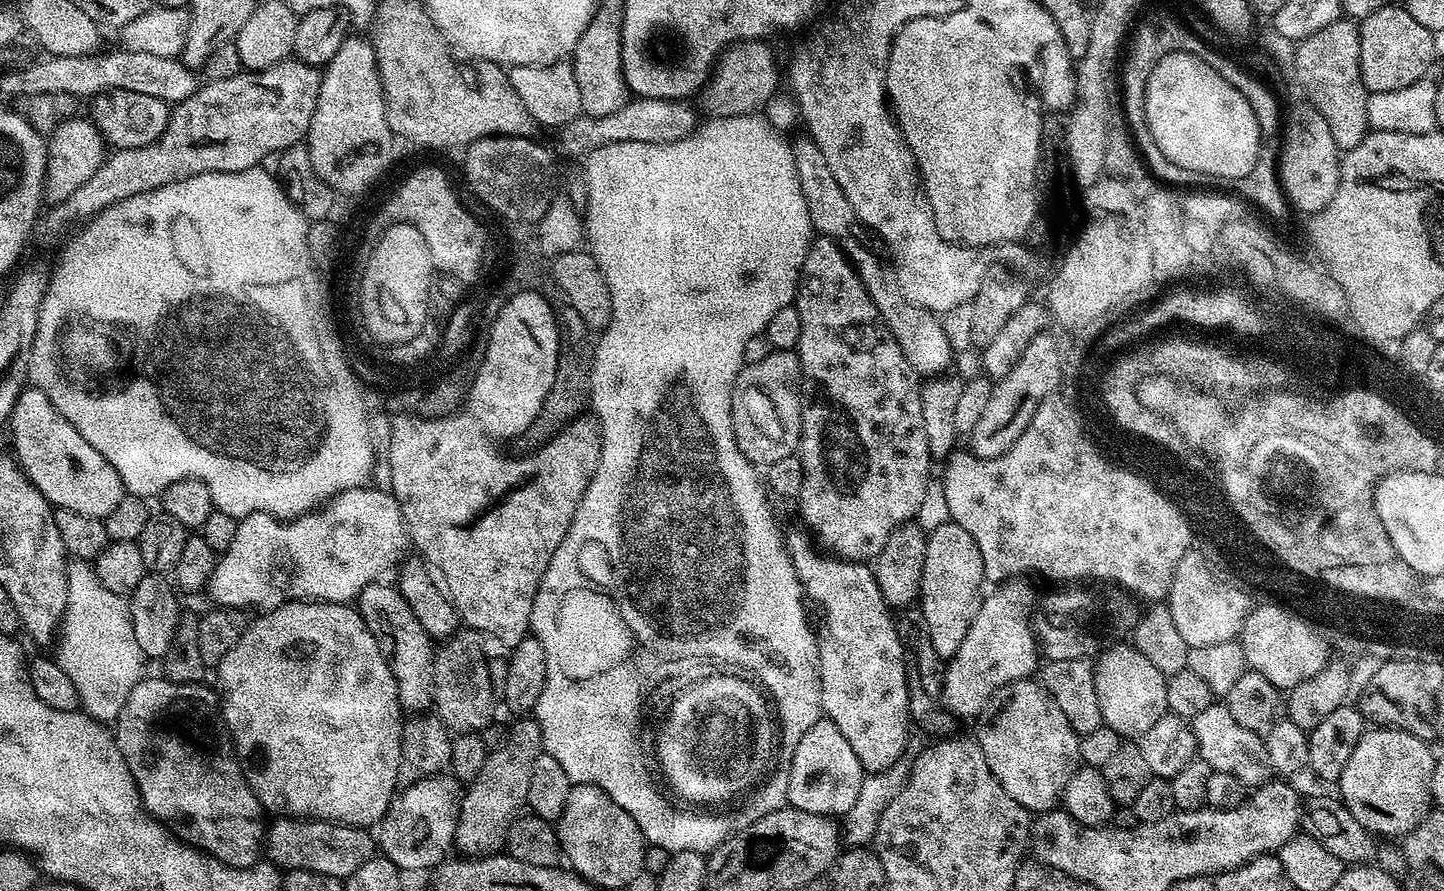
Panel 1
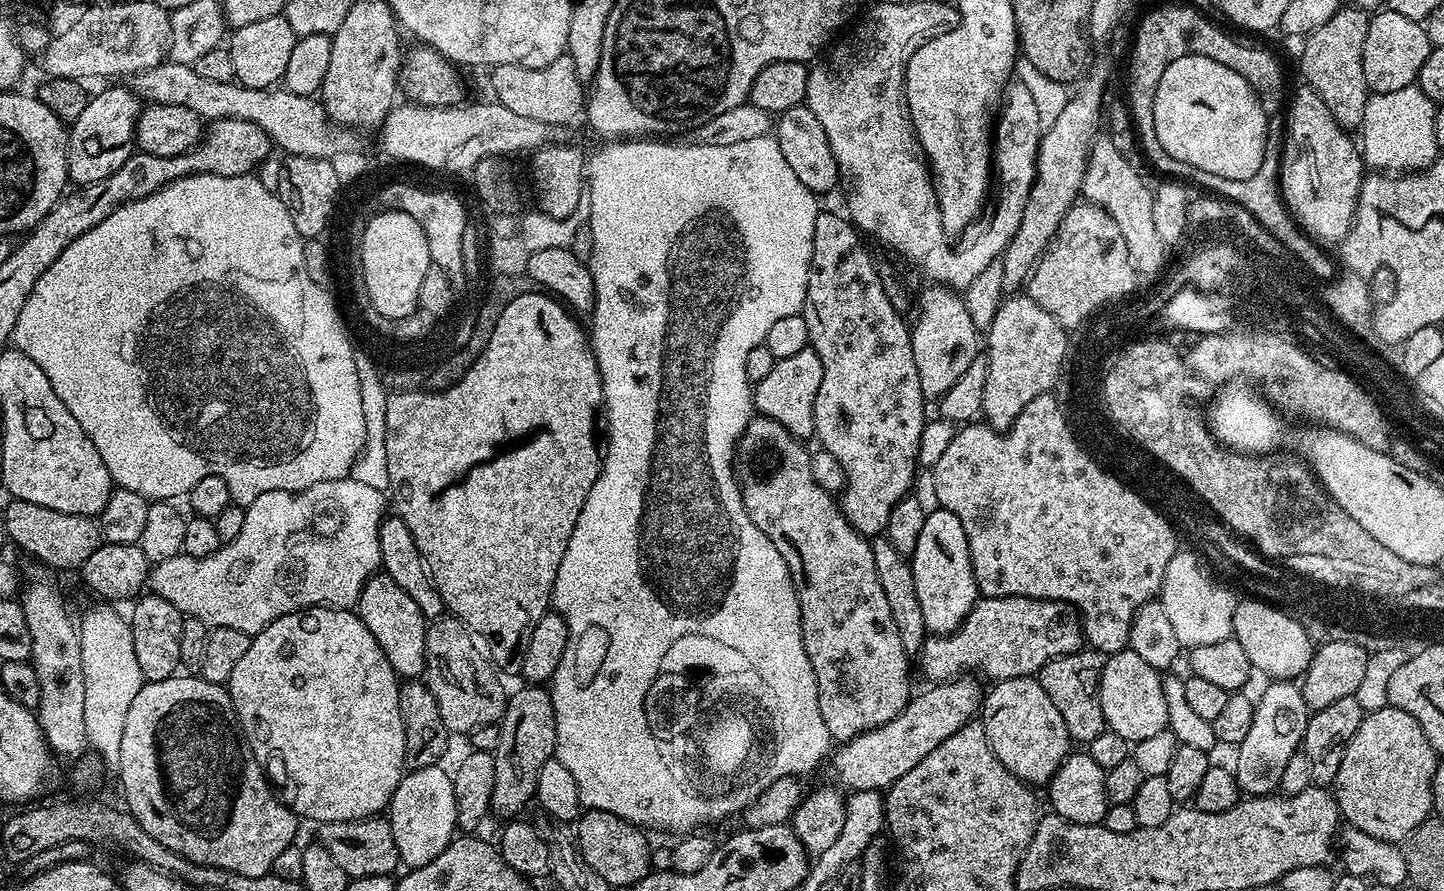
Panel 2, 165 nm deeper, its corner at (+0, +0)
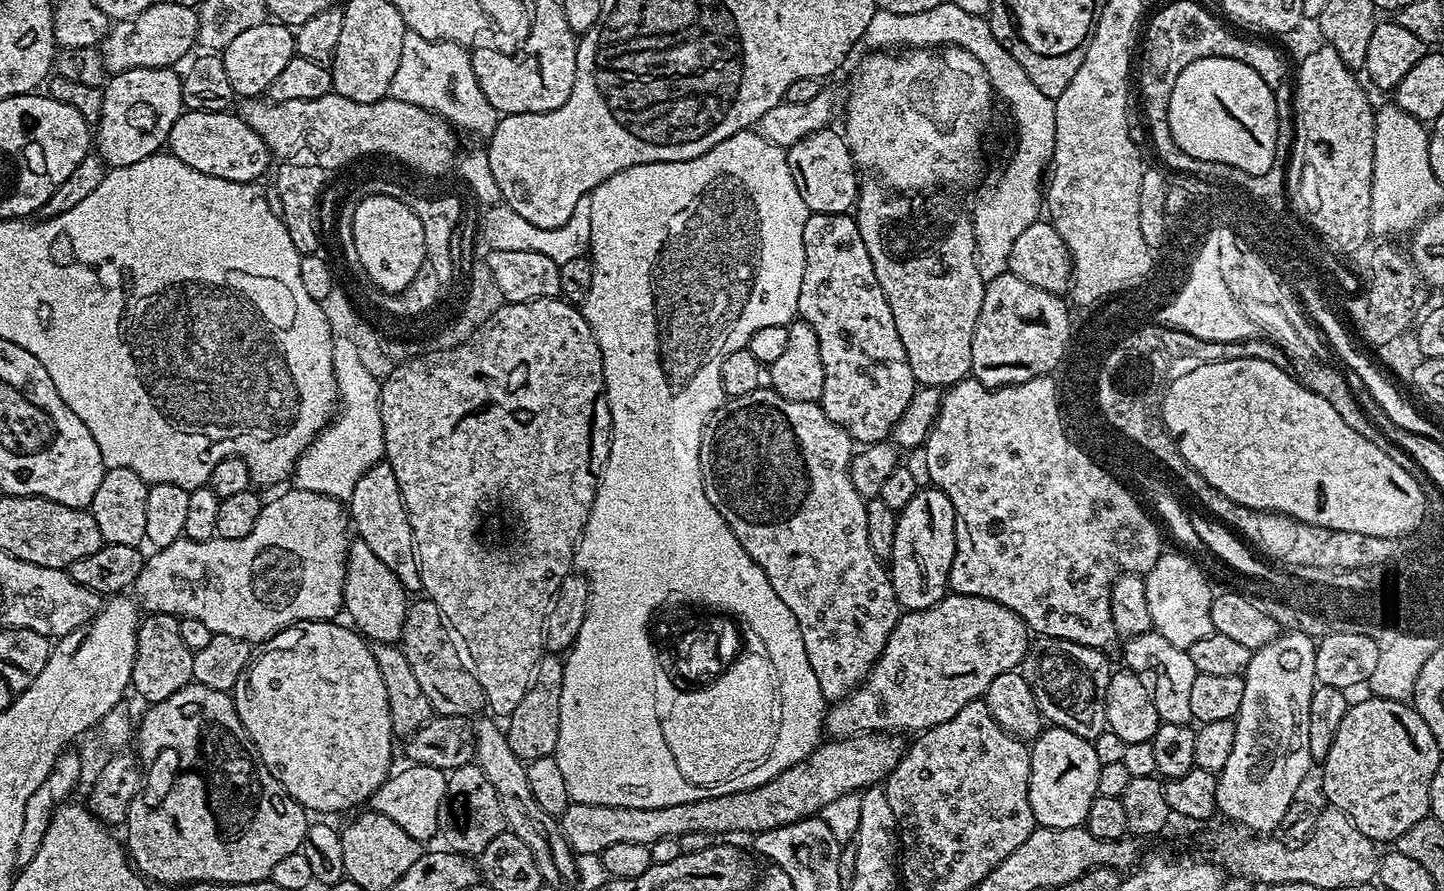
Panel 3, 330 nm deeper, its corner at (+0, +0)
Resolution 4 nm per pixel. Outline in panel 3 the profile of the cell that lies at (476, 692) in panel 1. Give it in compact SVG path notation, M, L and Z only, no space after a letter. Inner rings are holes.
M421 598L409 603L402 647L406 662L410 662L410 670L414 670L414 678L418 678L426 698L430 698L433 713L472 718L480 714L475 712L485 711L484 691L472 669L474 658L470 646L466 646L466 638L454 630L433 600Z

